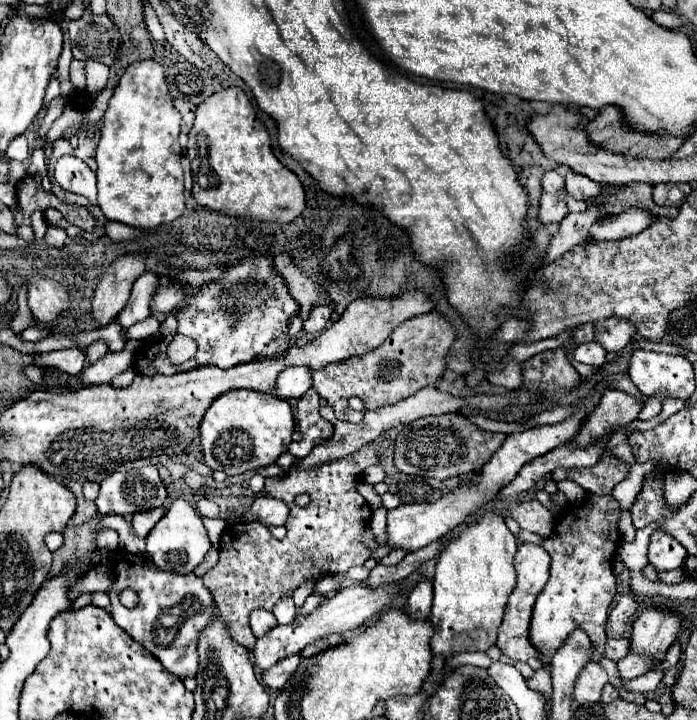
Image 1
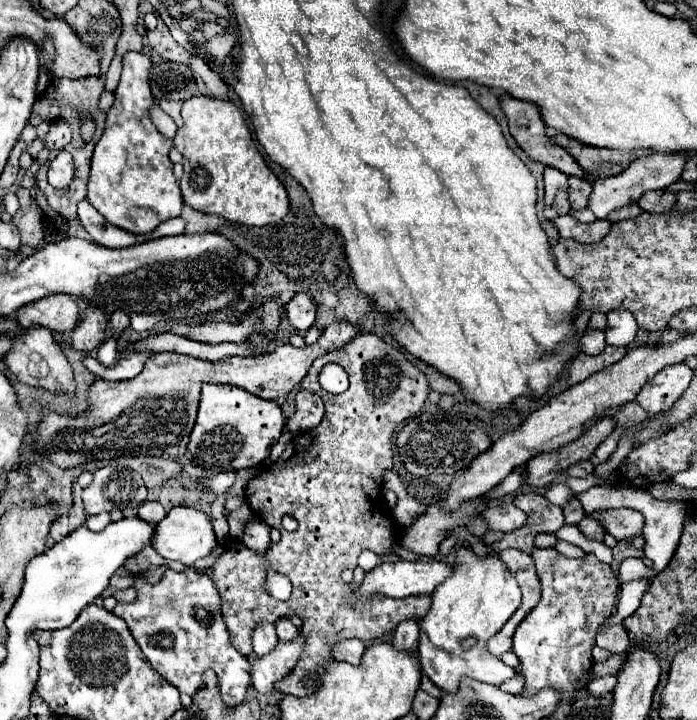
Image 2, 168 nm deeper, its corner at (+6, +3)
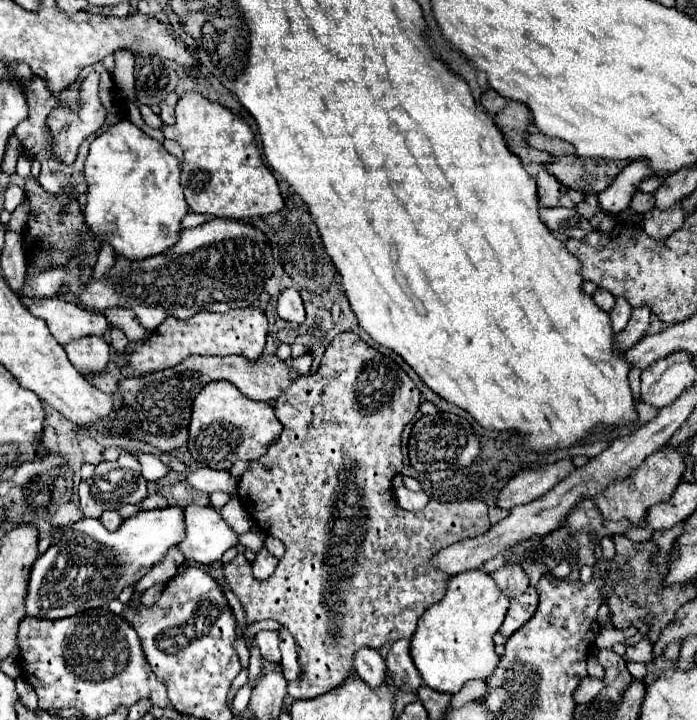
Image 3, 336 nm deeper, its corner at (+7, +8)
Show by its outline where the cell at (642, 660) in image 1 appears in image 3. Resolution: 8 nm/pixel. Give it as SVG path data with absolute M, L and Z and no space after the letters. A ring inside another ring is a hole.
M586 677L586 679L582 679L580 687L576 689L574 699L576 699L576 703L586 703L586 701L594 699L602 689L604 689L604 681L602 679L598 679L598 677Z

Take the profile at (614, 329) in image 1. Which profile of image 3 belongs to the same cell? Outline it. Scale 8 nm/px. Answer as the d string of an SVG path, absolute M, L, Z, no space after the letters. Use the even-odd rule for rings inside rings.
M618 297L612 311L610 311L610 321L612 321L614 333L620 333L626 327L626 323L630 319L630 313L632 313L632 307L628 305L628 301L624 297Z

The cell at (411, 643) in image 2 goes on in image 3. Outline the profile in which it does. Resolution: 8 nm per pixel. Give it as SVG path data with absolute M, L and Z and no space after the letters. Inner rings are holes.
M398 639L392 643L386 657L386 667L392 683L402 691L418 691L422 685L420 673L410 657L410 639Z

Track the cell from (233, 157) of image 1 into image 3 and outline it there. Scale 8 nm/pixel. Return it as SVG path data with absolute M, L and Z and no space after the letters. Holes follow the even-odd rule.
M194 91L178 99L176 123L170 127L162 125L148 105L138 107L146 125L160 129L166 139L172 139L182 147L182 187L186 203L194 213L242 219L264 217L278 213L284 207L278 183L262 163L252 129L236 113Z

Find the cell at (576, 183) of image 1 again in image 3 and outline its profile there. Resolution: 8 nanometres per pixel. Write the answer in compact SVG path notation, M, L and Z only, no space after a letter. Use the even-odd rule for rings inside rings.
M586 195L584 201L580 201L580 203L576 205L576 211L578 211L582 217L590 219L590 217L598 211L598 199L596 199L596 195Z

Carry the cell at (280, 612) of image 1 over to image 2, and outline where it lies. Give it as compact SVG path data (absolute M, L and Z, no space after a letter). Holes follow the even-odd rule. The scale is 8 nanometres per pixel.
M279 618L279 620L275 622L275 628L277 628L279 642L291 642L291 640L295 640L295 636L299 634L299 630L297 630L287 618Z

